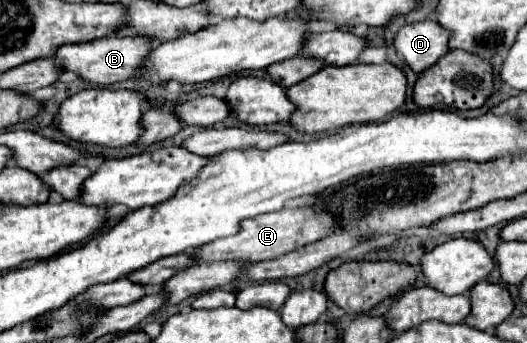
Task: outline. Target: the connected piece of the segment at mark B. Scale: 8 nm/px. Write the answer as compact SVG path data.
M104 36L84 44L64 44L60 46L60 50L56 50L54 60L64 72L76 72L86 82L108 86L114 82L128 80L132 74L136 74L136 70L140 70L140 64L150 50L152 50L152 40L148 38Z

